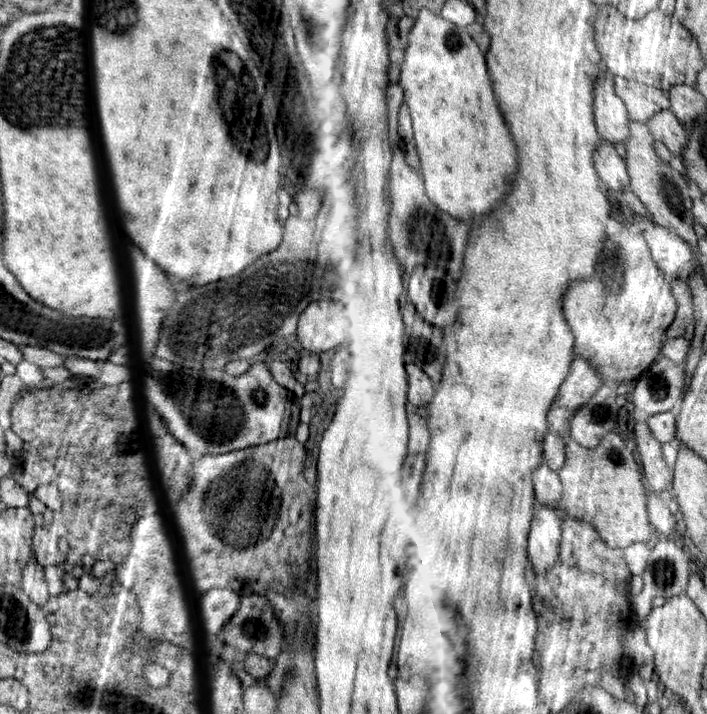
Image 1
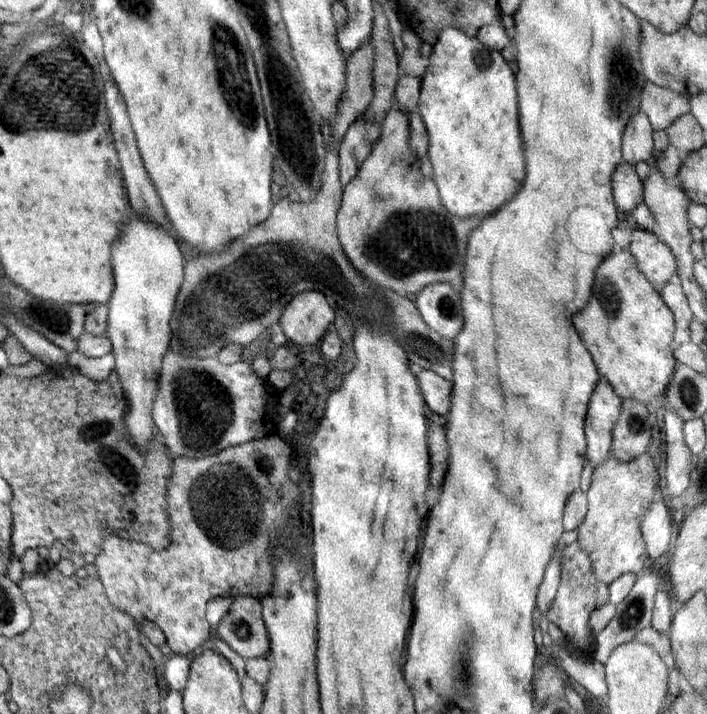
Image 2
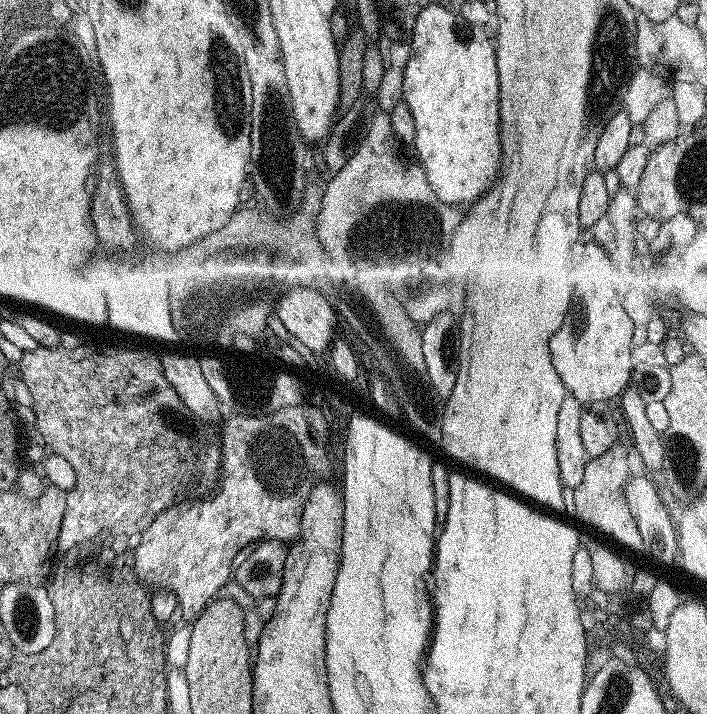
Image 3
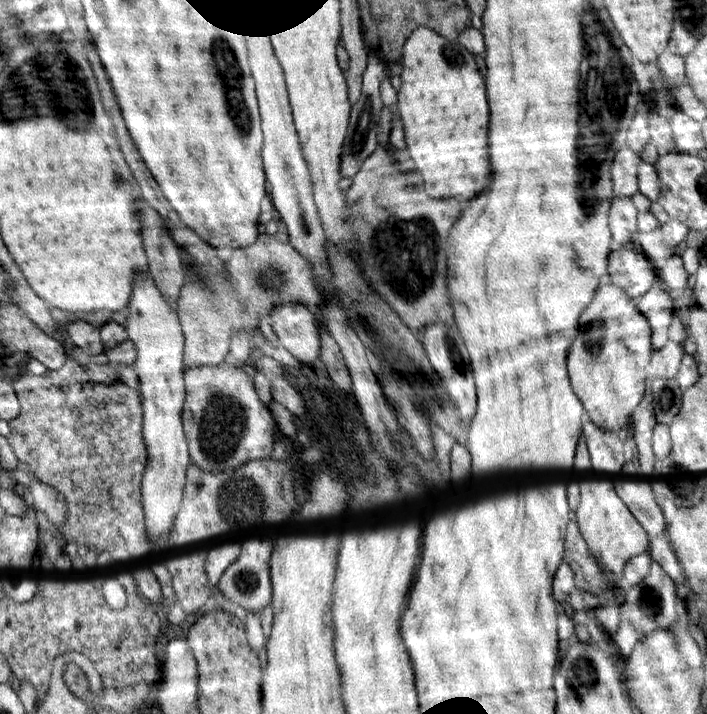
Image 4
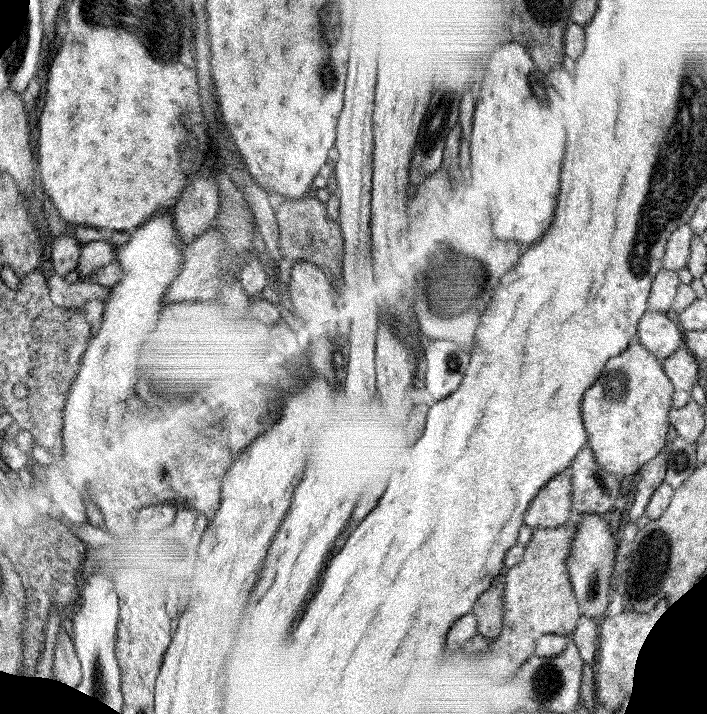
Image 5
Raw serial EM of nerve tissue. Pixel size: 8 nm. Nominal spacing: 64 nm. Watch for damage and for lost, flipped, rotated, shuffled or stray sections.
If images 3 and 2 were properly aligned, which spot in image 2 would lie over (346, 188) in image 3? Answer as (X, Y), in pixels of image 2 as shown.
(362, 189)

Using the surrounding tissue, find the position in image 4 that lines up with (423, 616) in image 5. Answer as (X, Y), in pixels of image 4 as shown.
(524, 578)

